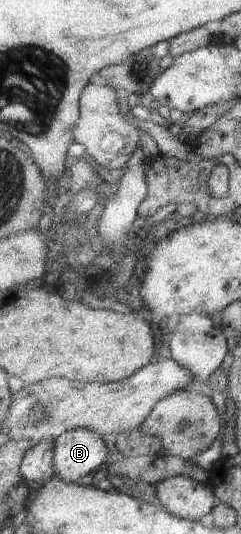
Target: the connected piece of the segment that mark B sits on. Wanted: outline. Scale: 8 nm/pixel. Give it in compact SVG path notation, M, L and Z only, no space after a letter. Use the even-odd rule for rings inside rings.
M87 428L71 430L58 438L58 477L66 482L87 482L110 457L110 445L103 438Z

